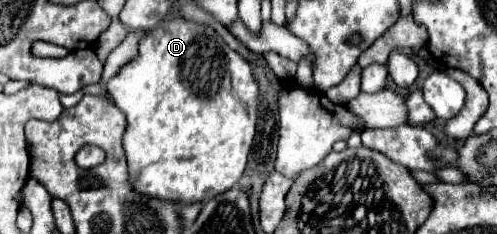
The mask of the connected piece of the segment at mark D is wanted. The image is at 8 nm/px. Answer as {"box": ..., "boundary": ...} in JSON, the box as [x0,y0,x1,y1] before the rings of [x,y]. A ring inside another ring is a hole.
{"box":[106,17,258,205],"boundary":[[[168,17],[164,19],[156,29],[152,29],[138,47],[138,55],[128,61],[106,85],[106,91],[112,99],[112,103],[126,115],[126,133],[122,137],[122,145],[126,151],[126,159],[128,159],[128,175],[130,175],[130,183],[134,187],[136,193],[146,195],[146,197],[156,197],[164,203],[180,203],[180,205],[192,205],[192,203],[204,203],[228,189],[234,187],[234,183],[242,177],[244,169],[246,169],[246,159],[248,159],[248,151],[252,147],[254,135],[256,135],[256,119],[258,119],[258,83],[252,75],[250,65],[234,51],[230,49],[224,39],[210,27],[210,25],[202,25],[202,23],[194,23],[194,21],[186,21],[182,17]]]}

